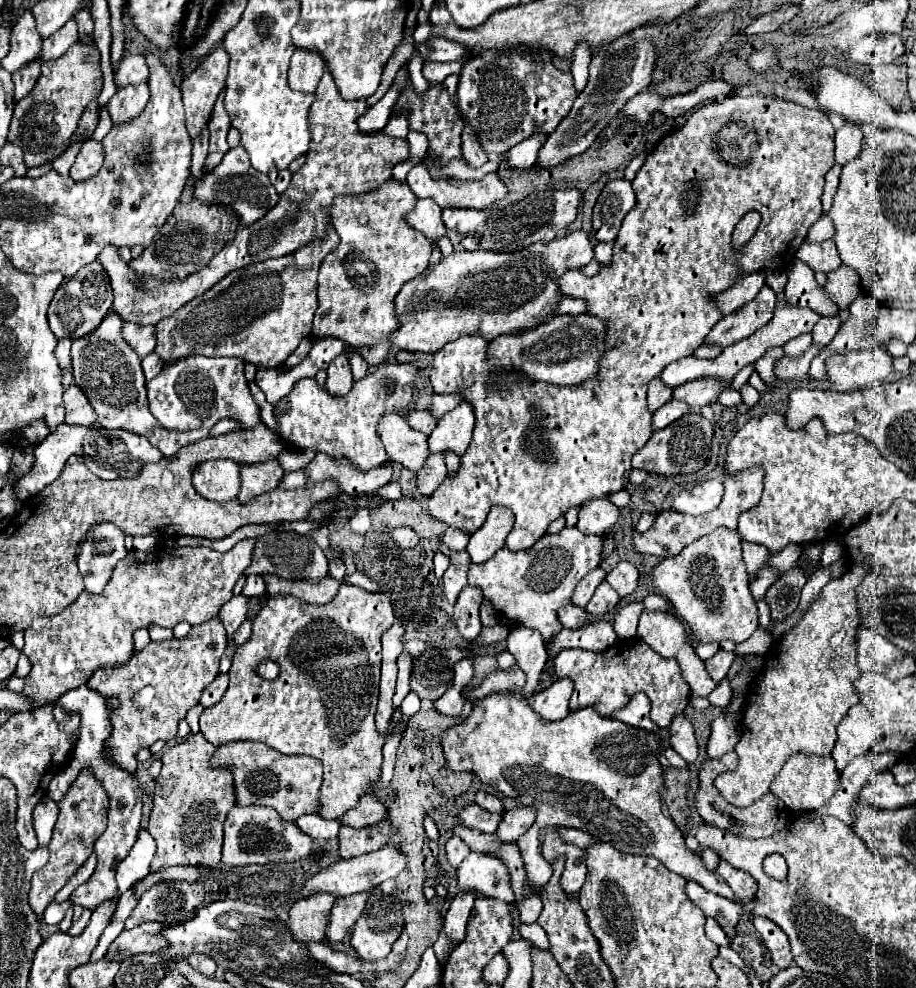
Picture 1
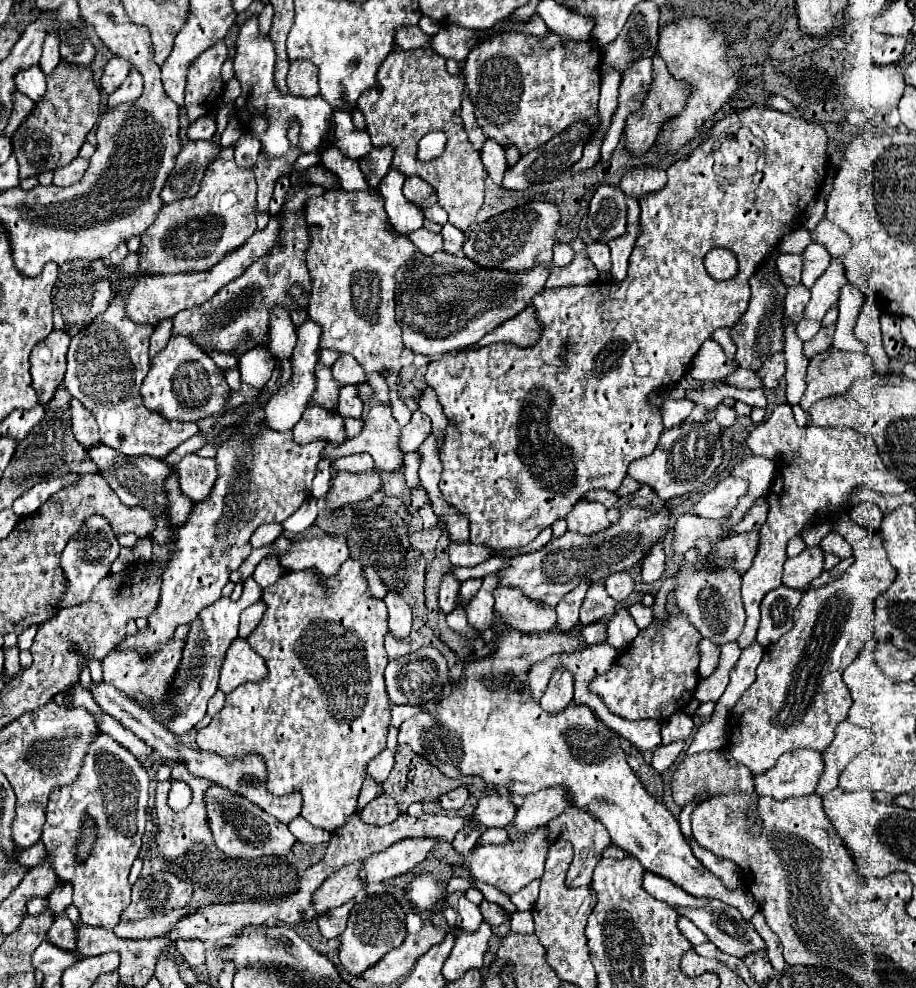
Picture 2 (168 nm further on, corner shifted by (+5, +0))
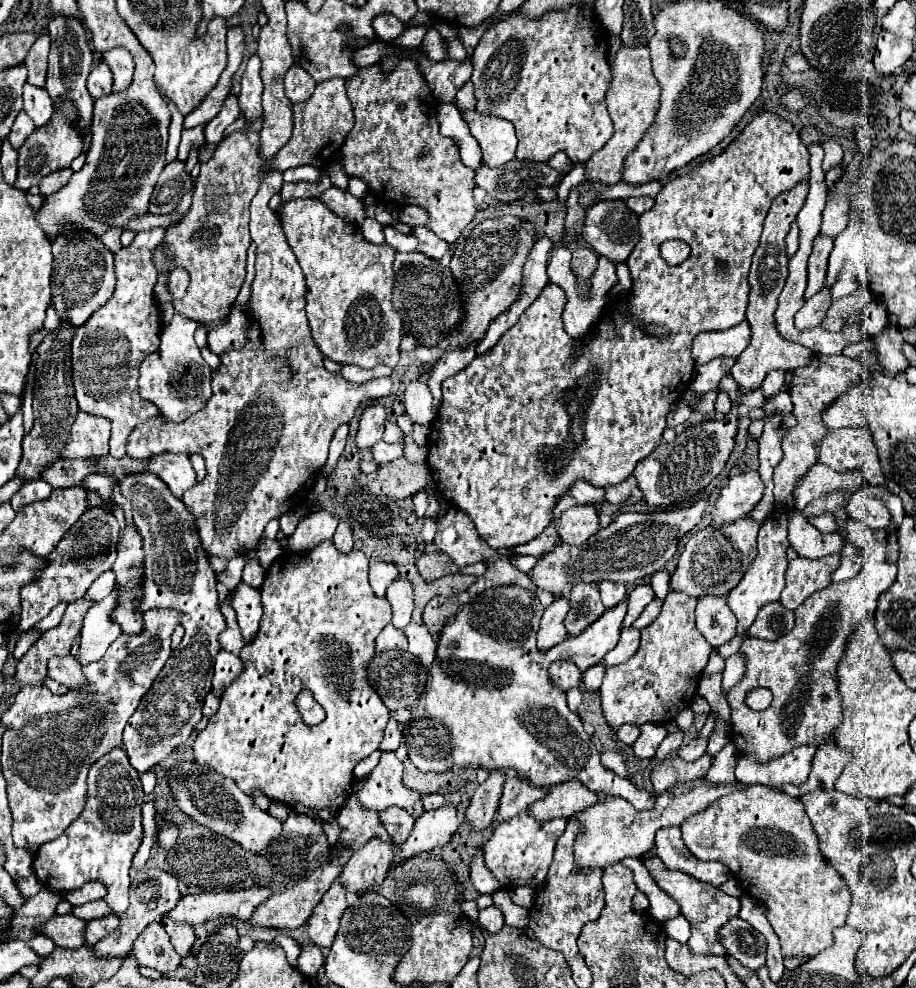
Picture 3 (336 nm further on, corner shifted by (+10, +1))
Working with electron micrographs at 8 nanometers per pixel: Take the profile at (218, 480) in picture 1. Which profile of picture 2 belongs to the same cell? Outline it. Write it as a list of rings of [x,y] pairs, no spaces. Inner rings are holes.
[[[196,454],[184,456],[176,466],[178,484],[184,496],[188,496],[192,502],[198,502],[210,494],[214,482],[216,482],[216,468],[212,458],[200,458]]]

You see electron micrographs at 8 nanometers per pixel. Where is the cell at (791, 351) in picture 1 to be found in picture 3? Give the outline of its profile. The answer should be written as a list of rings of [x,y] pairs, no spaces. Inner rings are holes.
[[[821,289],[817,295],[813,295],[811,299],[807,299],[805,305],[795,313],[795,327],[799,331],[817,327],[821,323],[821,319],[825,317],[829,305],[831,305],[829,289]]]

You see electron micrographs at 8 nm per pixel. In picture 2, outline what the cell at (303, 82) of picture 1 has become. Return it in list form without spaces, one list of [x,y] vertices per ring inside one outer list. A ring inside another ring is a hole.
[[[292,62],[288,72],[288,90],[292,96],[312,98],[318,94],[318,70],[312,62]]]

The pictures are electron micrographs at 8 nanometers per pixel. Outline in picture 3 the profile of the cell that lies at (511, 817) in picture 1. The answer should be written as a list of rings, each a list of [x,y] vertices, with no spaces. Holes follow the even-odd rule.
[[[565,781],[561,785],[549,787],[547,795],[539,801],[535,801],[529,811],[537,821],[549,821],[555,817],[571,817],[573,813],[597,803],[599,797],[591,793],[581,781]]]

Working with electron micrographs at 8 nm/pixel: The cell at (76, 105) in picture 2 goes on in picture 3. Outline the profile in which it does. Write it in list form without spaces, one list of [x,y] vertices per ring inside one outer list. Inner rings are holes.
[[[61,101],[61,105],[53,105],[53,109],[55,111],[49,119],[49,125],[45,125],[45,129],[35,129],[25,139],[25,145],[21,145],[19,173],[15,181],[15,187],[21,191],[37,185],[45,175],[69,167],[71,161],[83,151],[83,129],[77,129],[77,109],[73,109],[73,105],[69,105],[67,101]]]

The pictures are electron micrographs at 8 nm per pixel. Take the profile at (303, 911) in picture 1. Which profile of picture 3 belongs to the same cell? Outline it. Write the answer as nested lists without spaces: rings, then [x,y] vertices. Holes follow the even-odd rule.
[[[379,839],[365,843],[357,853],[353,853],[349,863],[339,873],[339,881],[341,885],[345,885],[345,891],[357,893],[361,889],[381,885],[389,871],[391,855],[393,845],[387,845]]]

